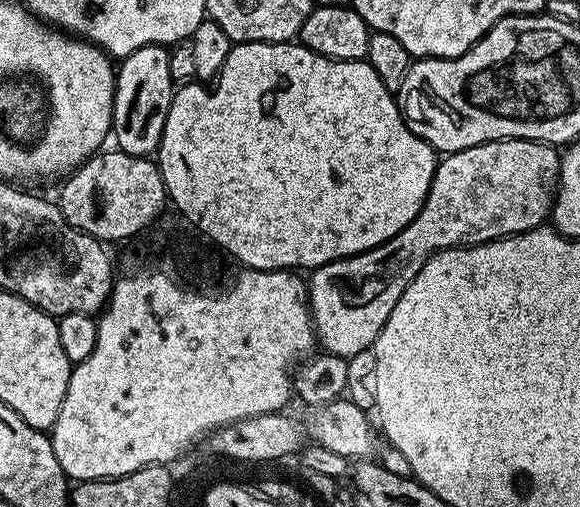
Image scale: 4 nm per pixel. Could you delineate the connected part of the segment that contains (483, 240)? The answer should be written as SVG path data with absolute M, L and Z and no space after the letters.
M487 140L484 144L444 155L436 163L429 194L417 218L413 218L405 230L381 246L370 248L356 256L346 256L343 260L335 260L310 273L311 323L315 325L318 343L334 356L352 358L351 356L361 355L366 348L368 351L374 345L385 322L389 322L389 314L393 314L393 306L397 306L397 298L405 294L409 282L417 278L433 254L444 252L446 248L488 244L489 241L501 240L504 236L516 236L544 227L555 206L560 159L560 149L541 140Z

